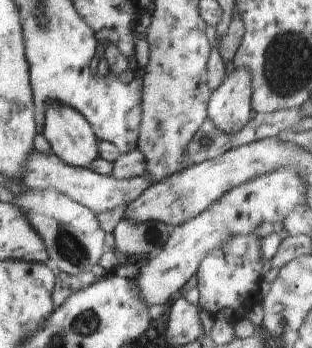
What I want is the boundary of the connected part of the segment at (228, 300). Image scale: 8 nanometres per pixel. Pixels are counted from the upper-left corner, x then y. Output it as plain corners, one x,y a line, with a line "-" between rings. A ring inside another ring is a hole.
237,234
219,249
210,251
199,264
196,290
198,303
214,320
239,321
258,302
265,268
260,261
260,239
255,234

